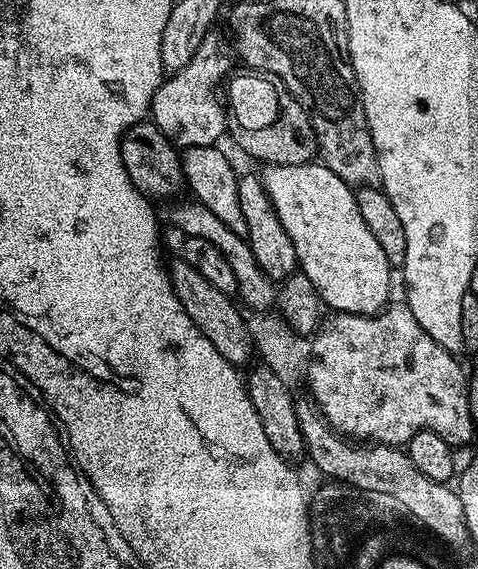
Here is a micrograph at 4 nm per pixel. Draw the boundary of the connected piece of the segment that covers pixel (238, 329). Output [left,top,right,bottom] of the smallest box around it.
[168,258,256,366]

